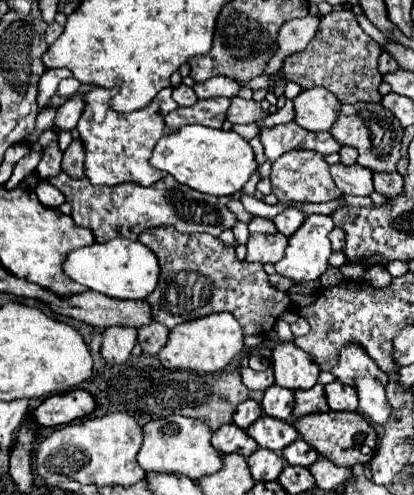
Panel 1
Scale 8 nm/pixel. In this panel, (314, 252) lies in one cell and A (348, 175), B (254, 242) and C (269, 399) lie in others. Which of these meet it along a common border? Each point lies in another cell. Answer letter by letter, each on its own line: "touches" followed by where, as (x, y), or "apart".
A: apart
B: touches (284, 252)
C: apart

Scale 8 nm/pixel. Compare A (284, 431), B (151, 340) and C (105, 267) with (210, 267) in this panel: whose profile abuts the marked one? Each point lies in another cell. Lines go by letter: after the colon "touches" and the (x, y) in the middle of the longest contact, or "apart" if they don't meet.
A: apart
B: touches (161, 323)
C: touches (158, 265)

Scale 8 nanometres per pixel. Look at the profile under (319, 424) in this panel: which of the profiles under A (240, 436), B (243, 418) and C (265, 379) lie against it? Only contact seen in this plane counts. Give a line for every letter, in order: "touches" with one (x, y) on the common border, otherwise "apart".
A: apart
B: apart
C: apart

